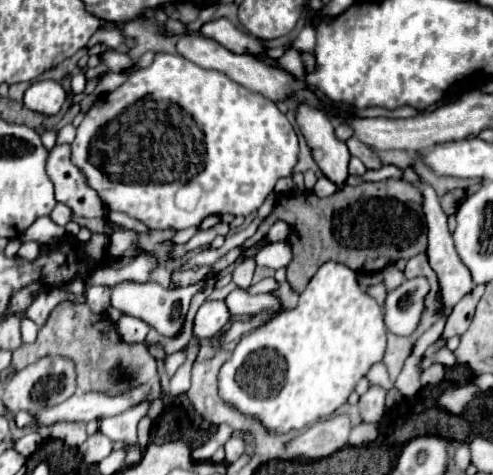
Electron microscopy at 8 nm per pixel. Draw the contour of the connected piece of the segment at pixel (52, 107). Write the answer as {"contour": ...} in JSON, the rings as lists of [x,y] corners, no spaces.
{"contour":[[[40,80],[34,82],[24,94],[24,106],[44,116],[54,116],[60,112],[66,100],[64,88],[54,80]]]}

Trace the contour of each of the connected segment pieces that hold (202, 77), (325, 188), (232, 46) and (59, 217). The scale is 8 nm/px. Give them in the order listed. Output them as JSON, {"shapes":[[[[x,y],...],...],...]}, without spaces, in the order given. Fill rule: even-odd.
{"shapes":[[[[160,52],[160,54],[156,54],[152,66],[136,70],[134,74],[130,74],[126,78],[126,82],[120,88],[100,96],[94,102],[94,106],[86,112],[82,124],[78,126],[76,138],[70,144],[70,148],[72,148],[74,166],[86,176],[86,182],[90,184],[90,188],[94,188],[98,192],[98,198],[110,210],[126,212],[128,216],[138,218],[140,222],[144,222],[148,228],[182,230],[182,228],[190,228],[190,226],[200,226],[200,222],[210,214],[248,216],[250,212],[256,212],[264,204],[264,200],[270,196],[270,192],[274,190],[276,180],[282,178],[282,176],[290,176],[292,168],[298,162],[298,138],[290,132],[294,132],[292,124],[288,122],[288,118],[278,110],[278,106],[272,100],[268,100],[262,94],[252,92],[252,90],[236,84],[234,80],[230,80],[226,74],[222,74],[218,70],[206,70],[206,68],[186,60],[180,54]]],[[[318,178],[318,182],[314,184],[314,188],[312,188],[312,192],[316,194],[316,196],[320,196],[320,198],[324,198],[324,196],[330,196],[330,194],[334,194],[338,188],[336,188],[336,184],[334,182],[330,182],[328,178]]],[[[220,18],[220,20],[204,24],[202,34],[208,36],[208,38],[214,38],[222,46],[226,46],[228,50],[238,52],[238,54],[254,54],[254,56],[264,54],[264,46],[260,44],[258,38],[250,36],[248,32],[238,30],[226,18]]],[[[56,204],[54,206],[54,210],[50,212],[50,218],[58,224],[58,226],[66,226],[68,222],[70,222],[70,218],[72,218],[72,210],[66,206],[66,204]]]]}

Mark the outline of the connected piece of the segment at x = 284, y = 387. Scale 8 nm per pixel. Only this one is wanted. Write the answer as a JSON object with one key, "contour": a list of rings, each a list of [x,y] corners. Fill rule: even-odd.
{"contour":[[[326,262],[300,294],[296,308],[280,312],[276,318],[238,340],[230,358],[220,368],[218,396],[240,414],[258,420],[270,434],[288,434],[290,430],[302,430],[332,416],[346,404],[358,380],[366,376],[374,364],[382,362],[384,352],[386,326],[382,308],[372,296],[360,290],[354,270],[338,262]]]}

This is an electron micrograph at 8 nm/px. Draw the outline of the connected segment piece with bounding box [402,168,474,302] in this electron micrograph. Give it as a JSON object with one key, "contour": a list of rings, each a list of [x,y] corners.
{"contour":[[[408,168],[404,170],[404,176],[408,182],[420,186],[422,190],[422,196],[424,196],[424,214],[426,214],[426,222],[428,222],[428,260],[430,260],[430,266],[432,270],[436,272],[438,276],[438,282],[440,282],[440,288],[442,288],[442,298],[452,298],[454,302],[458,302],[462,296],[466,296],[474,282],[472,282],[472,276],[470,276],[470,270],[462,264],[462,260],[458,258],[456,250],[454,250],[454,242],[452,242],[452,234],[448,232],[448,218],[446,214],[442,212],[442,206],[440,206],[440,200],[438,200],[438,194],[426,186],[426,184],[420,184],[418,182],[418,176]]]}

